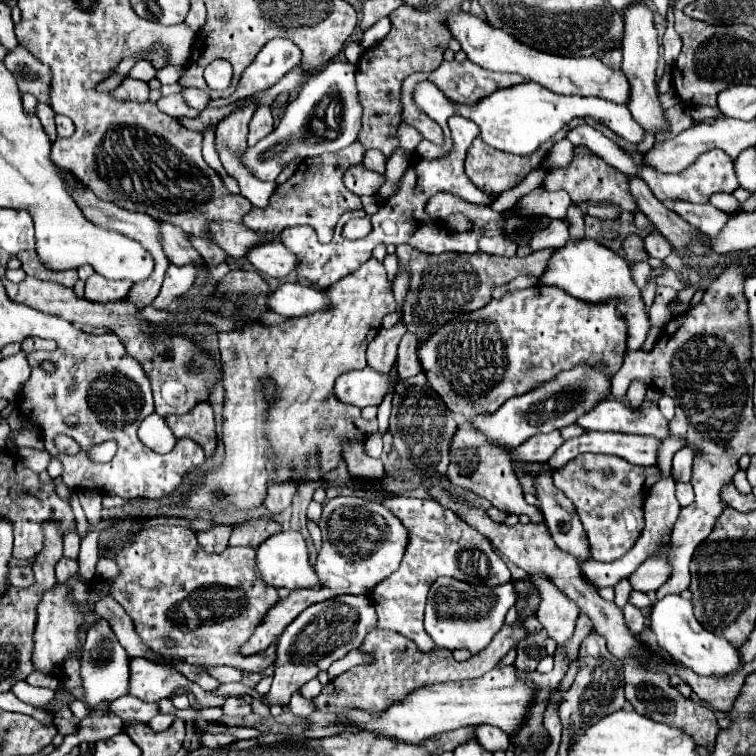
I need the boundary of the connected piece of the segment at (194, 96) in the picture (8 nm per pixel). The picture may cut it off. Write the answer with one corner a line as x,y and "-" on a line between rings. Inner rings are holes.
186,87
186,89
182,91
182,97
184,97
184,101
186,101
188,107
194,107
194,109
198,109
198,111
202,111
202,109
206,107
206,103
210,101
206,93
202,93
200,89
192,89
192,87

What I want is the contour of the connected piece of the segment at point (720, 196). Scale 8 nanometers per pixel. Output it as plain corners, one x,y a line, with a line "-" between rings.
714,193
714,197
710,197
710,203
726,213
736,213
740,207
740,203
730,193

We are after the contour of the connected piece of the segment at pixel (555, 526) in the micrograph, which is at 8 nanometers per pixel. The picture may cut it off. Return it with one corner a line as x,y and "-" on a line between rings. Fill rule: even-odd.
524,465
524,469
536,475
540,509
544,513
546,525
556,545
562,551
574,555
576,559
588,561
590,543
588,543
586,531
578,519
578,513
572,501
566,499
564,493
560,493
560,489
554,487
552,477
550,477
552,469
548,465

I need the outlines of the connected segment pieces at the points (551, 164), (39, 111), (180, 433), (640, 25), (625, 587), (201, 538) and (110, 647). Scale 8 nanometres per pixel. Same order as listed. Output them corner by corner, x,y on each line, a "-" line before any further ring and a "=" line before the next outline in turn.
562,139
550,149
550,153
546,155
542,167
546,167
546,169
564,167
564,165
570,163
570,159
574,159
574,145
568,139
=
38,103
38,105
36,105
36,115
40,117
44,129
48,131
50,141
54,141
54,139
56,139
56,129
54,129
54,111
52,111
46,103
=
208,403
196,405
186,415
170,415
170,417
166,417
166,423
172,429
176,439
190,437
192,441
196,441
204,449
208,459
214,455
218,437
216,437
214,411
=
644,1
630,3
624,11
624,41
622,41
622,71
626,73
626,79
630,81
630,101
626,103
634,121
638,121
646,131
664,131
664,115
662,107
658,103
658,89
656,89
656,63
658,63
658,33
654,27
654,13
=
622,579
614,589
616,589
616,599
614,599
614,603
622,609
622,607
628,603
628,595
630,595
630,591
632,591
632,585
630,585
628,579
=
214,523
212,529
198,533
198,543
208,553
222,553
228,547
230,533
232,533
232,525
230,523
=
100,617
90,629
88,639
84,645
84,657
82,657
82,687
86,691
86,705
92,709
100,701
114,701
122,695
126,695
128,689
128,661
124,647
116,641
110,621
106,617

